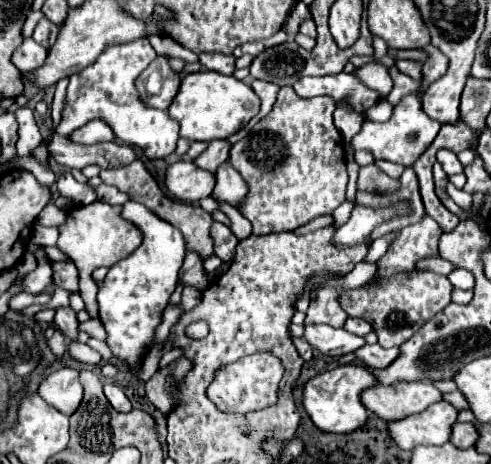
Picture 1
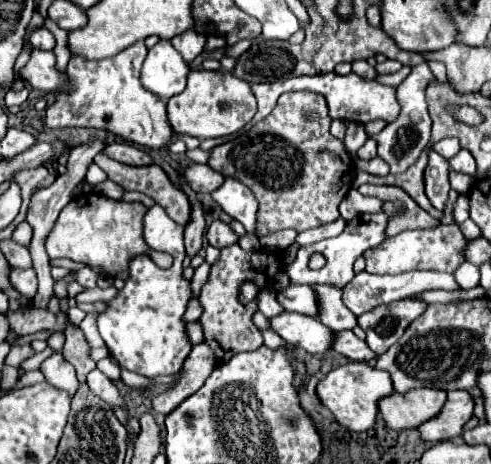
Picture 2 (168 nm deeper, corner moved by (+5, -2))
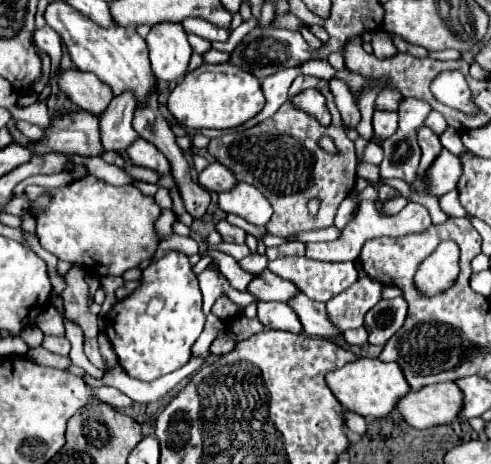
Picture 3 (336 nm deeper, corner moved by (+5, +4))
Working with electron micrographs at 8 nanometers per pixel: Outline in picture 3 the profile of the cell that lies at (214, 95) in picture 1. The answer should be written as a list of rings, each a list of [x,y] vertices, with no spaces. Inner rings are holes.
[[[203,64],[197,70],[189,72],[171,92],[169,96],[169,110],[173,112],[173,116],[177,118],[179,124],[183,124],[185,128],[235,128],[245,124],[247,120],[251,120],[255,114],[259,114],[265,106],[265,96],[261,92],[261,82],[237,68],[227,64],[217,64],[217,66],[209,66]]]

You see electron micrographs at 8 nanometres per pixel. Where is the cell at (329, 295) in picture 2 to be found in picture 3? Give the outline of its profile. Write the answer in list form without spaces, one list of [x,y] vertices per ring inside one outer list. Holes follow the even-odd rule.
[[[289,256],[269,262],[267,268],[291,280],[307,298],[319,302],[327,302],[357,280],[353,262],[317,262],[307,256]]]

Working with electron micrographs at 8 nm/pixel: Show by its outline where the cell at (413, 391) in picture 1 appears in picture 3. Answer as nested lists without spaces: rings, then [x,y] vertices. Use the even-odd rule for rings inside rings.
[[[455,382],[425,386],[423,390],[411,390],[407,396],[403,396],[397,408],[405,422],[415,428],[451,424],[461,414],[463,392]]]

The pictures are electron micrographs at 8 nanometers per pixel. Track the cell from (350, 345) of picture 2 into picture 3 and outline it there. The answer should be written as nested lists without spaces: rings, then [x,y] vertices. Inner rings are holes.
[[[295,294],[287,304],[295,310],[299,320],[303,322],[303,330],[311,336],[321,336],[321,338],[331,338],[337,336],[339,332],[331,322],[327,322],[325,314],[325,304],[323,302],[313,302],[305,294]]]

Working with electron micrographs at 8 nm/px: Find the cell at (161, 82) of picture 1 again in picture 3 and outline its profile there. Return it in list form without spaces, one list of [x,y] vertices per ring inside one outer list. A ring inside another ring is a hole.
[[[159,22],[151,26],[151,32],[145,40],[149,46],[151,68],[157,80],[171,82],[185,76],[193,50],[181,24]]]

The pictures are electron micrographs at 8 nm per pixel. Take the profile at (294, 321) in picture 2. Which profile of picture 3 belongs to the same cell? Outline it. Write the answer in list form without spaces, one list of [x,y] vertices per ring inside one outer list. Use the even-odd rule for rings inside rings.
[[[259,302],[257,316],[263,326],[273,330],[287,330],[295,334],[303,330],[297,314],[285,302]]]

